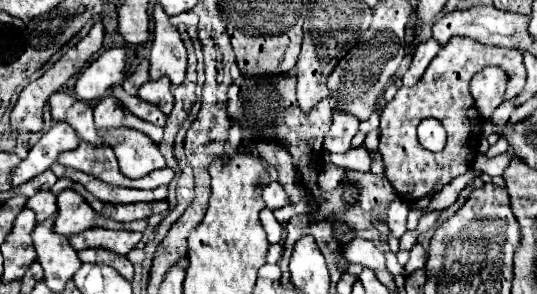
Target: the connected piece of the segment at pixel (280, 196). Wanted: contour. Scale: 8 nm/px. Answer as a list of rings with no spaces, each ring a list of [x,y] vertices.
[[[270,182],[268,188],[264,188],[264,194],[262,194],[262,196],[264,196],[266,206],[268,206],[270,210],[278,210],[278,208],[290,204],[288,194],[284,192],[284,188],[282,188],[278,182]]]

